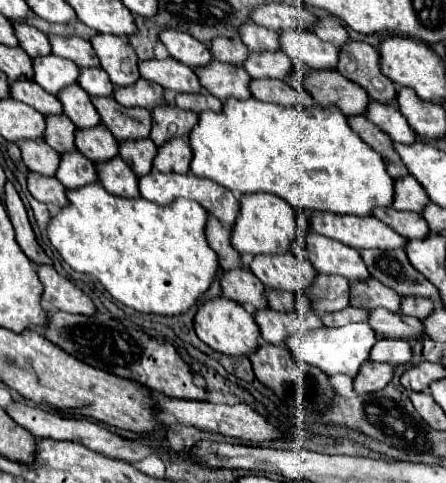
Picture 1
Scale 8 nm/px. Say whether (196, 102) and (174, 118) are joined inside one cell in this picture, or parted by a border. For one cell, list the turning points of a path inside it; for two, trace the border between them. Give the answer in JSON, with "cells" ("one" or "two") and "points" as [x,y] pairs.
{"cells":"two","points":[[175,104],[180,109],[193,111],[194,113],[198,114]]}

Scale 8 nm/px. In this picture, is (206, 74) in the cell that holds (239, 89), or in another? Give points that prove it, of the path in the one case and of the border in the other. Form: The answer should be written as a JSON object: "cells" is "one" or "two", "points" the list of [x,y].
{"cells":"one","points":[[238,81]]}

